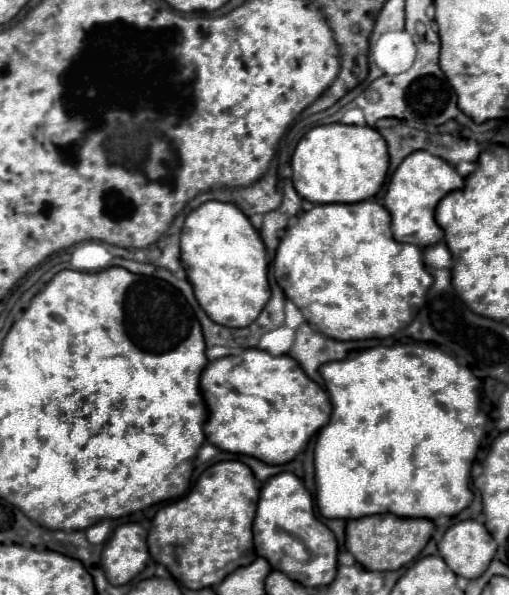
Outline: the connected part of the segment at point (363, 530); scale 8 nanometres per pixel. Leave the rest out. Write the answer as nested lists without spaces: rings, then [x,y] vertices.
[[[391,513],[371,515],[347,521],[345,547],[367,571],[397,571],[419,555],[419,551],[431,539],[431,533],[433,521],[429,519],[399,519]]]

